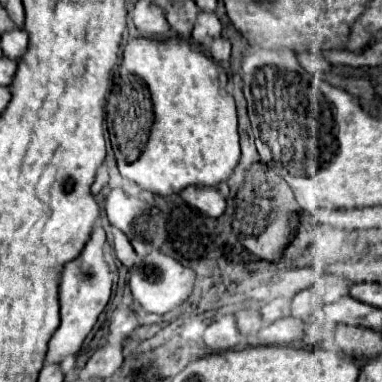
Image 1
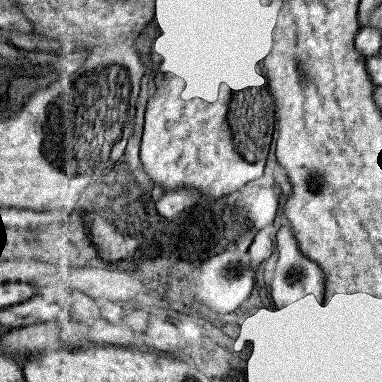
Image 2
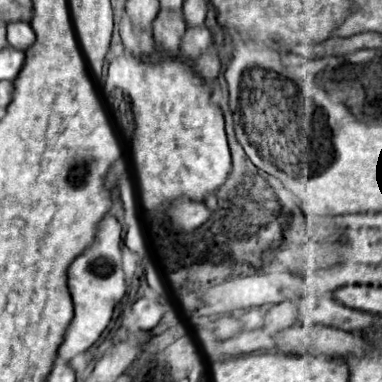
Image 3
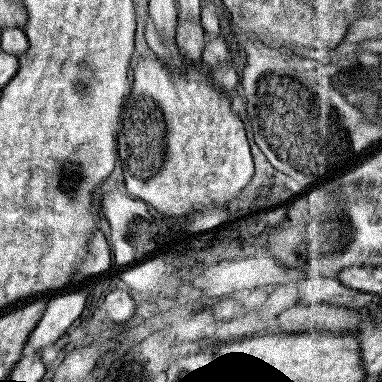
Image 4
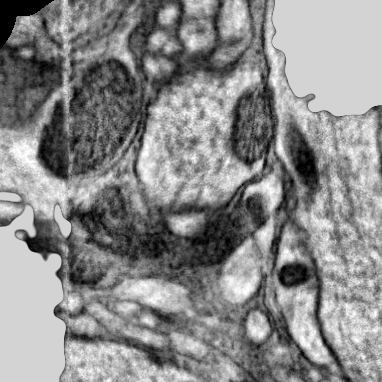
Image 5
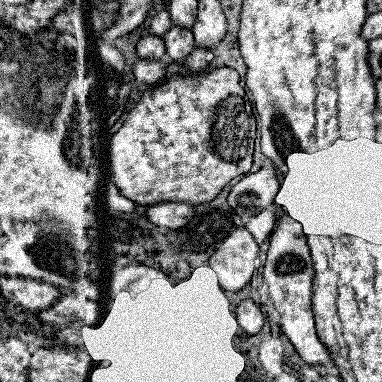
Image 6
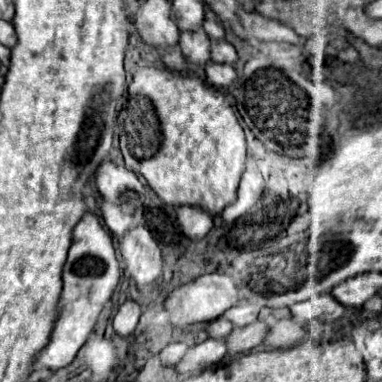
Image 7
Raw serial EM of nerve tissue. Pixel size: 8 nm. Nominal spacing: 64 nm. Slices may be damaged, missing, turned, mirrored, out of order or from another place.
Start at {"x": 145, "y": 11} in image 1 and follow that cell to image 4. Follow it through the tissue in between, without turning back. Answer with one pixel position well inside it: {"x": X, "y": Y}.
{"x": 165, "y": 52}

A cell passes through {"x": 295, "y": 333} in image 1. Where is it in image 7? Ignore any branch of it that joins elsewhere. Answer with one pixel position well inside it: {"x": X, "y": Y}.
{"x": 209, "y": 352}

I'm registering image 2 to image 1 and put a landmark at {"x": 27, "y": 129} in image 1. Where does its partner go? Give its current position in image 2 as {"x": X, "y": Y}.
{"x": 354, "y": 129}

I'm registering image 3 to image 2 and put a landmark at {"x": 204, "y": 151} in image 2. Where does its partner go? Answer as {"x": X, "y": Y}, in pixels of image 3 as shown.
{"x": 158, "y": 160}

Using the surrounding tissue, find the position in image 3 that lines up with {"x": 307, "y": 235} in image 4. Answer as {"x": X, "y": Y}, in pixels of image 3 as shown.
{"x": 302, "y": 253}

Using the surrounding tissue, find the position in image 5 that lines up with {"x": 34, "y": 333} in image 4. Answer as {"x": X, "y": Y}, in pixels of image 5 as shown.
{"x": 328, "y": 351}

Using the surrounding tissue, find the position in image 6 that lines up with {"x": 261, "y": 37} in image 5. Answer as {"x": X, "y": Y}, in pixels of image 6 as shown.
{"x": 235, "y": 35}

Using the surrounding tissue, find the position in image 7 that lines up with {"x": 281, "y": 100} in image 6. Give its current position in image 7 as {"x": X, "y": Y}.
{"x": 89, "y": 99}

